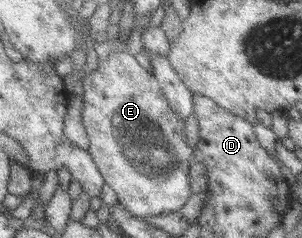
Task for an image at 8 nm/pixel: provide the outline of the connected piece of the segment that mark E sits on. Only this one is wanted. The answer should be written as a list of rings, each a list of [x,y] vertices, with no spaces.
[[[121,46],[110,50],[105,59],[98,60],[95,70],[83,77],[81,88],[81,124],[89,139],[86,152],[104,184],[115,193],[118,204],[131,216],[142,219],[179,211],[191,194],[188,165],[197,158],[183,133],[184,121],[169,109],[169,103],[152,74],[141,68],[133,55]]]

